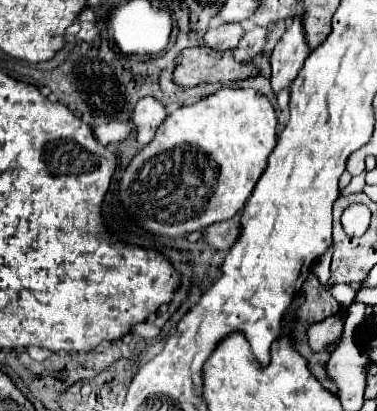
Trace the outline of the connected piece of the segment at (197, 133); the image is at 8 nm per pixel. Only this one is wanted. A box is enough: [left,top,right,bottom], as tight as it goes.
[120,89,276,237]

